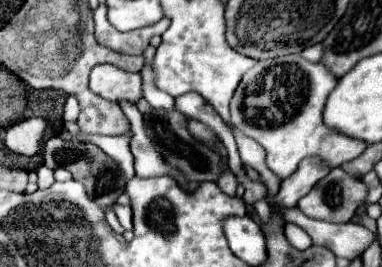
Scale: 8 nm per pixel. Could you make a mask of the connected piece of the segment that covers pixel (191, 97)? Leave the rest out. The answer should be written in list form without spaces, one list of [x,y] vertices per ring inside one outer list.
[[[186,93],[182,97],[176,99],[176,109],[182,111],[188,119],[196,119],[200,123],[204,123],[206,127],[210,127],[224,143],[226,151],[228,151],[228,163],[234,169],[234,173],[240,173],[240,155],[238,155],[238,147],[234,141],[234,135],[230,131],[230,127],[222,121],[222,117],[198,95],[198,93]]]

